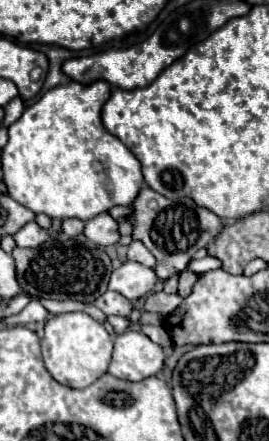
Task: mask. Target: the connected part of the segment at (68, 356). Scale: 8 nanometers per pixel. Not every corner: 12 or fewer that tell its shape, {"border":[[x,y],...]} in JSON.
{"border":[[87,313],[53,315],[49,375],[83,389],[107,371],[113,337]]}

